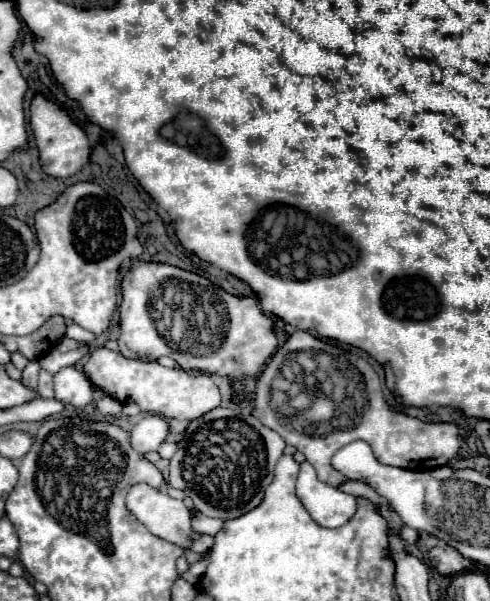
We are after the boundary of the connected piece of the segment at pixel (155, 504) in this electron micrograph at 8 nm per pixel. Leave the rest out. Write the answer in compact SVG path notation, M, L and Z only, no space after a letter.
M137 483L137 485L133 485L133 487L129 489L127 499L125 499L125 505L127 505L127 509L129 509L153 535L157 535L157 537L161 537L161 539L165 539L165 541L171 541L171 543L175 543L175 545L181 545L181 547L185 547L185 549L191 547L193 541L189 539L189 535L193 533L193 529L191 529L191 525L189 525L189 523L191 523L191 519L189 519L189 509L185 507L183 501L169 497L165 491L155 489L155 487L151 487L151 485L147 485L147 483Z

